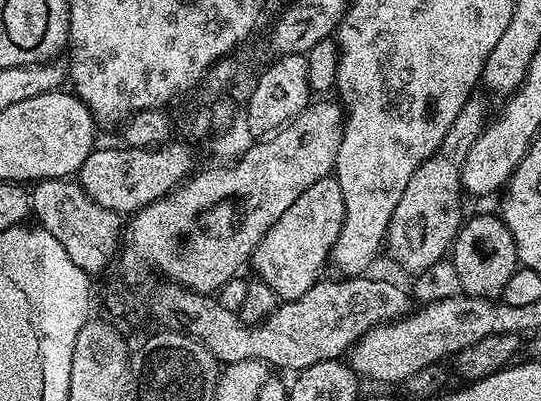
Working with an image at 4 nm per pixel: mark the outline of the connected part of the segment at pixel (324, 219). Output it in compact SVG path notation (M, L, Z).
M336 178L315 181L315 185L311 185L311 189L307 189L307 193L303 193L271 229L267 229L263 241L259 241L251 260L251 267L257 270L256 278L270 286L278 300L303 297L303 293L321 282L326 274L325 263L327 267L339 229L343 229L344 216L343 189Z

